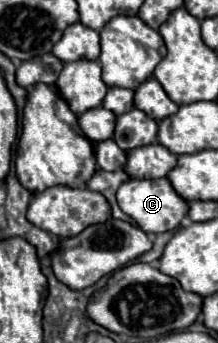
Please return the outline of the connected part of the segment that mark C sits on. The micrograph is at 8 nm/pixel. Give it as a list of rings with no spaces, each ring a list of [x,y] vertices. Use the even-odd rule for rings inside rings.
[[[129,178],[117,190],[117,204],[147,234],[175,230],[181,224],[181,220],[187,216],[187,210],[189,210],[189,204],[183,198],[179,198],[179,194],[175,194],[175,190],[173,190],[171,182],[167,182],[167,178],[157,178],[157,180]]]

